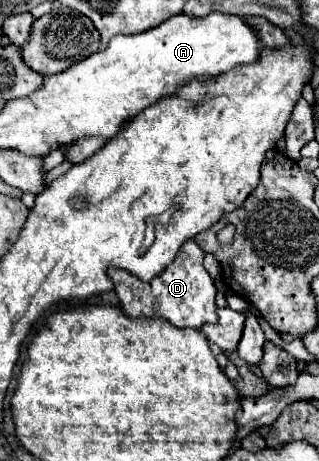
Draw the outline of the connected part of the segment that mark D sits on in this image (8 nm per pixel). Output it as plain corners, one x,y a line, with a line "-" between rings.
186,240
174,258
174,262
160,272
160,276
150,282
138,280
134,274
110,268
108,276
114,282
114,290
120,298
120,306
128,316
148,316
148,318
166,318
176,328
202,328
208,322
217,322
217,306
215,304
216,287
210,274
202,266
204,252
196,246
194,240

